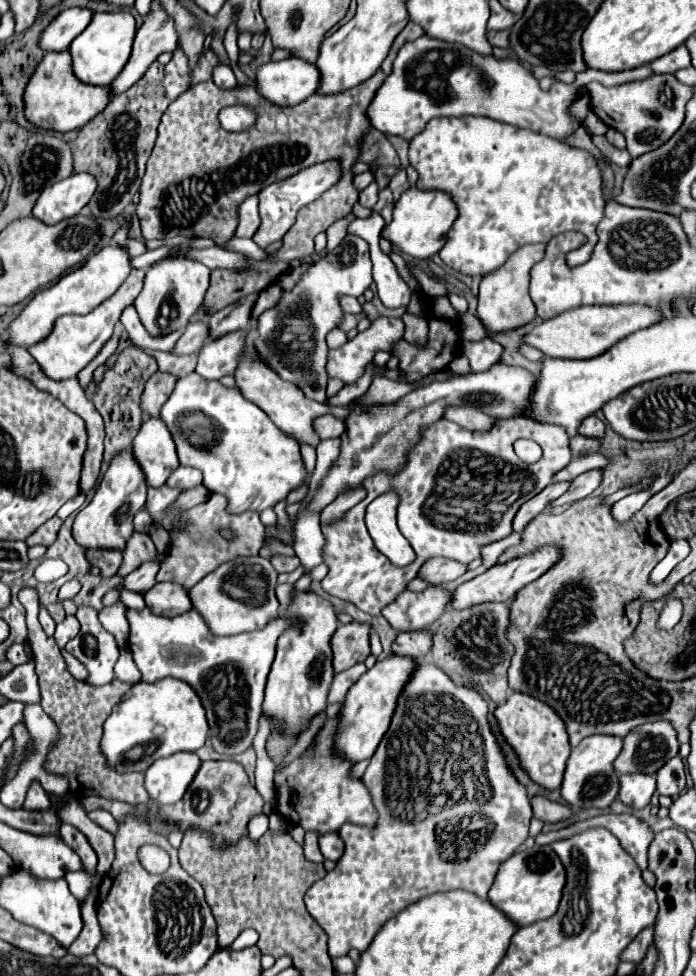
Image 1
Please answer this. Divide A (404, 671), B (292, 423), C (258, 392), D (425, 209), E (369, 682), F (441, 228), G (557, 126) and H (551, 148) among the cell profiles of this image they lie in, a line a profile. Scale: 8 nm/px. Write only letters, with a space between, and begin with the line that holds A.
A E
B C
D F
G
H

